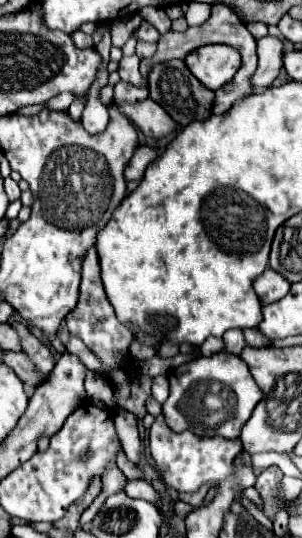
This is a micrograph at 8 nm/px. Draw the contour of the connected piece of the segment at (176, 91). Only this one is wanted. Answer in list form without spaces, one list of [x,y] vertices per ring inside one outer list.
[[[169,60],[149,72],[149,98],[153,98],[181,126],[187,126],[195,120],[207,120],[211,116],[213,92],[203,88],[203,84],[189,72],[183,60]]]

